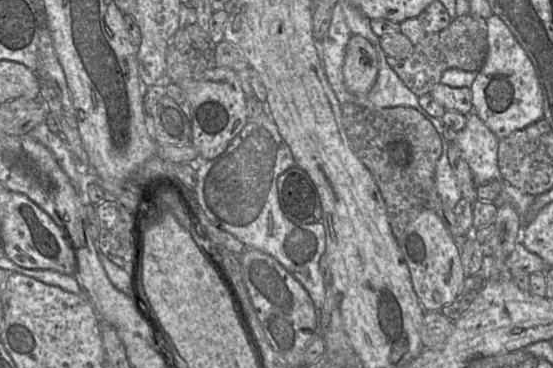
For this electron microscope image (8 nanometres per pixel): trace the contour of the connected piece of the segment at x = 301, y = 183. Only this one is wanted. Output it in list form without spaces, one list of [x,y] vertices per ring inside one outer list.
[[[294,165],[277,179],[279,202],[282,211],[296,224],[311,224],[322,221],[322,206],[319,194],[309,175]]]

